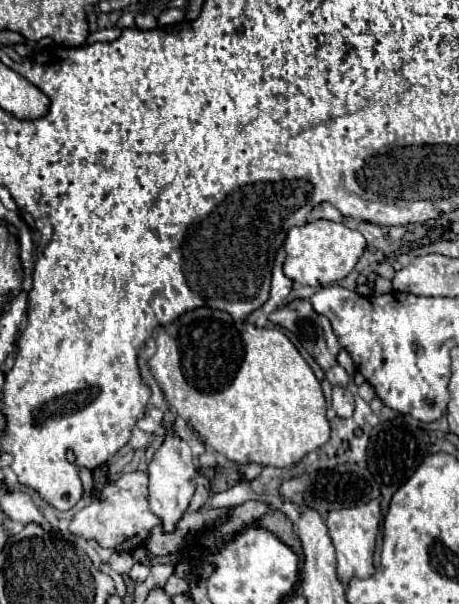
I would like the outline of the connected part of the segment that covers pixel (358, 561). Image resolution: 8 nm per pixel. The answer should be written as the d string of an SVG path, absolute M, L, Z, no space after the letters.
M378 499L371 500L362 506L348 508L348 510L332 510L332 514L328 514L326 526L328 526L328 534L330 534L334 548L336 548L338 578L342 584L348 586L348 582L352 578L370 578L374 574L372 556L374 556L381 520L382 513Z

